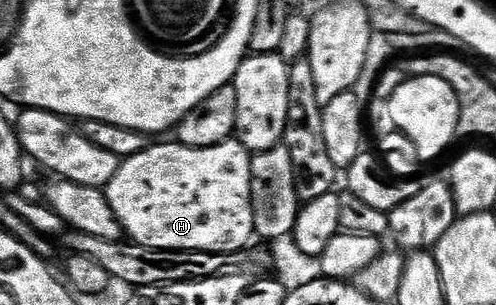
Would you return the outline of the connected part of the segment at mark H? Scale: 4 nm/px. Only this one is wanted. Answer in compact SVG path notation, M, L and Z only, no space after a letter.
M237 138L212 145L212 149L192 149L176 141L147 145L140 153L121 160L116 177L105 187L106 200L120 221L129 242L160 251L203 251L234 254L245 251L255 238L252 225L252 153Z

